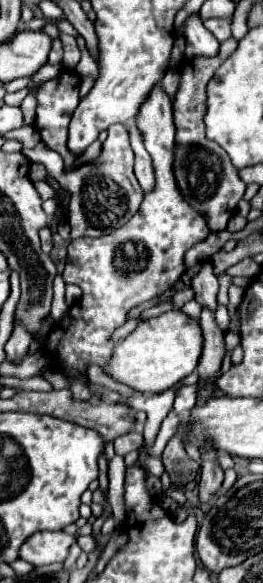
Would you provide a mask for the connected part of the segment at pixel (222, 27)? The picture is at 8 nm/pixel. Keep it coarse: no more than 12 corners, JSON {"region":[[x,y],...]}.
{"region":[[231,18],[205,20],[219,42],[231,38]]}

